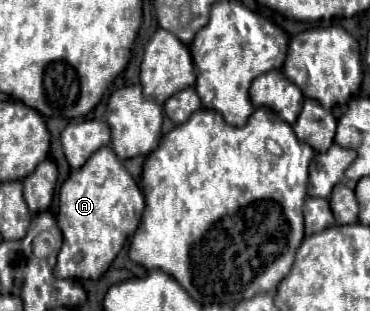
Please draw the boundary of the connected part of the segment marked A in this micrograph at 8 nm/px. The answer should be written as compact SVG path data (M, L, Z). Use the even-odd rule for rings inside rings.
M104 146L94 152L82 168L70 174L62 184L58 198L58 228L62 230L64 242L58 252L54 274L58 278L98 280L122 250L126 238L136 230L144 210L144 196L134 178L116 158L114 150Z

